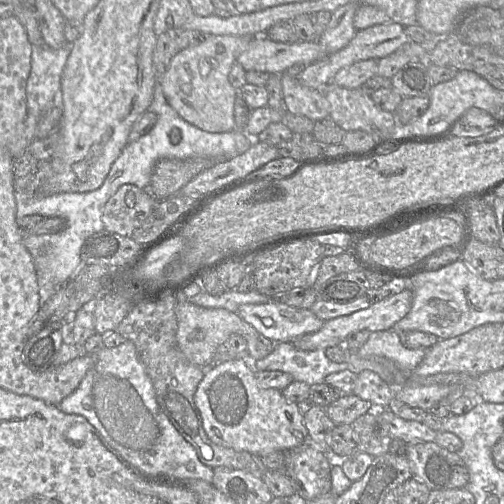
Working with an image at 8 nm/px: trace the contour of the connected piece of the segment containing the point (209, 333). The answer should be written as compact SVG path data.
M178 296L175 307L178 322L176 334L177 346L185 357L202 369L211 367L212 358L216 349L224 344L232 334L238 334L247 342L248 360L254 362L268 356L275 347L275 342L258 333L250 324L243 321L236 313L224 308L204 308Z

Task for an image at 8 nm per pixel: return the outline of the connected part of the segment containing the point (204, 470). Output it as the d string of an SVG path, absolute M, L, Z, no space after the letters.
M125 340L119 346L104 347L90 355L93 366L58 408L63 413L86 418L125 463L148 481L175 486L189 480L212 484L213 469L201 463L195 448L182 437L157 404L153 383L134 343Z

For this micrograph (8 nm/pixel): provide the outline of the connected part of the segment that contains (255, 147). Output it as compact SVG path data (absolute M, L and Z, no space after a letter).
M253 140L251 147L232 159L215 162L196 175L177 194L198 198L230 181L257 171L268 162L280 158L276 146Z

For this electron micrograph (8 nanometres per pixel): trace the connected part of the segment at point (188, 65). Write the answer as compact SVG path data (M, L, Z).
M209 35L201 43L179 50L157 81L168 103L187 122L211 133L236 129L234 105L237 90L229 82L231 67L253 36Z

